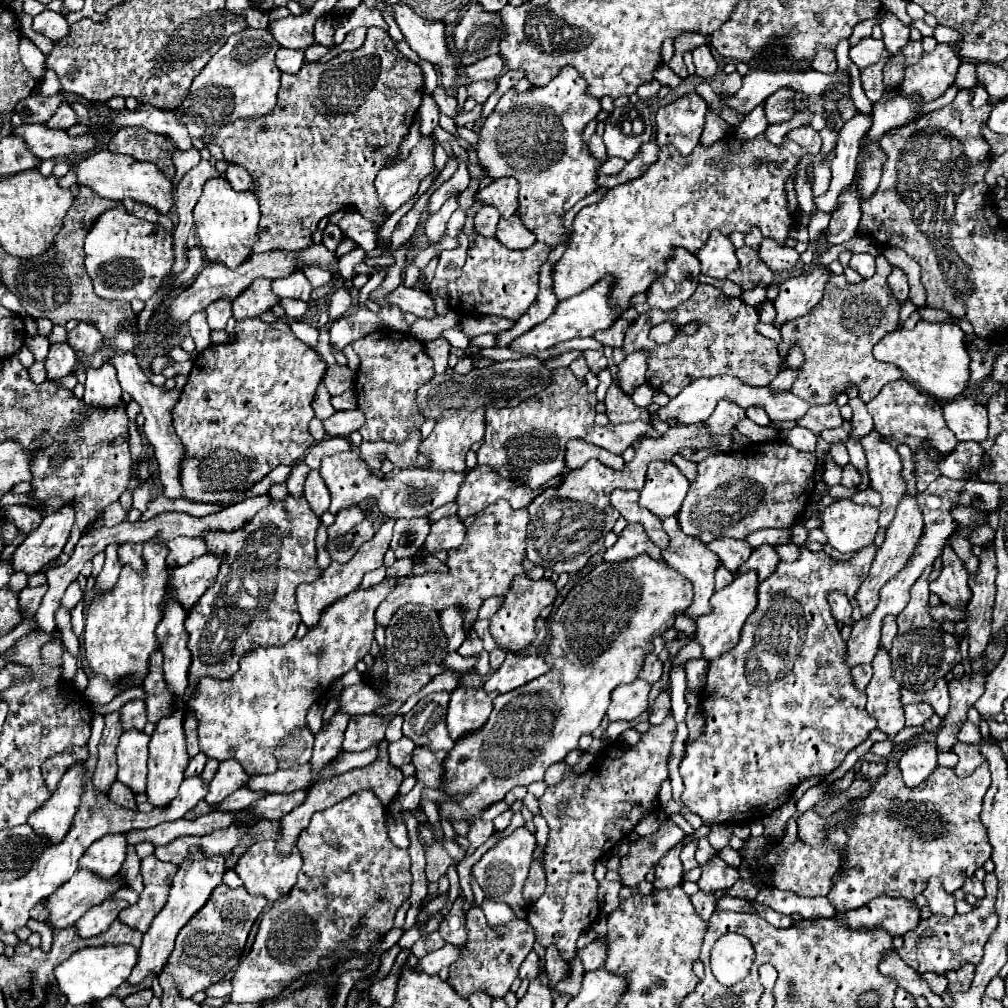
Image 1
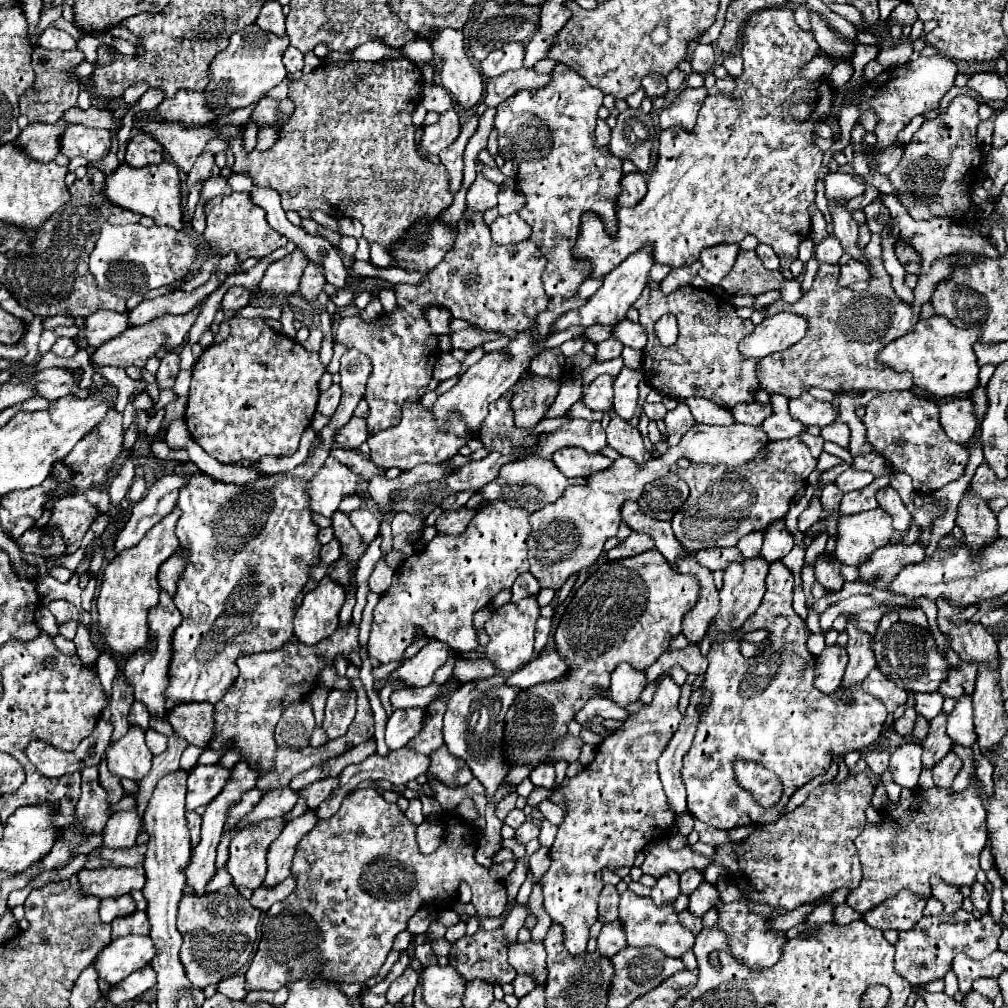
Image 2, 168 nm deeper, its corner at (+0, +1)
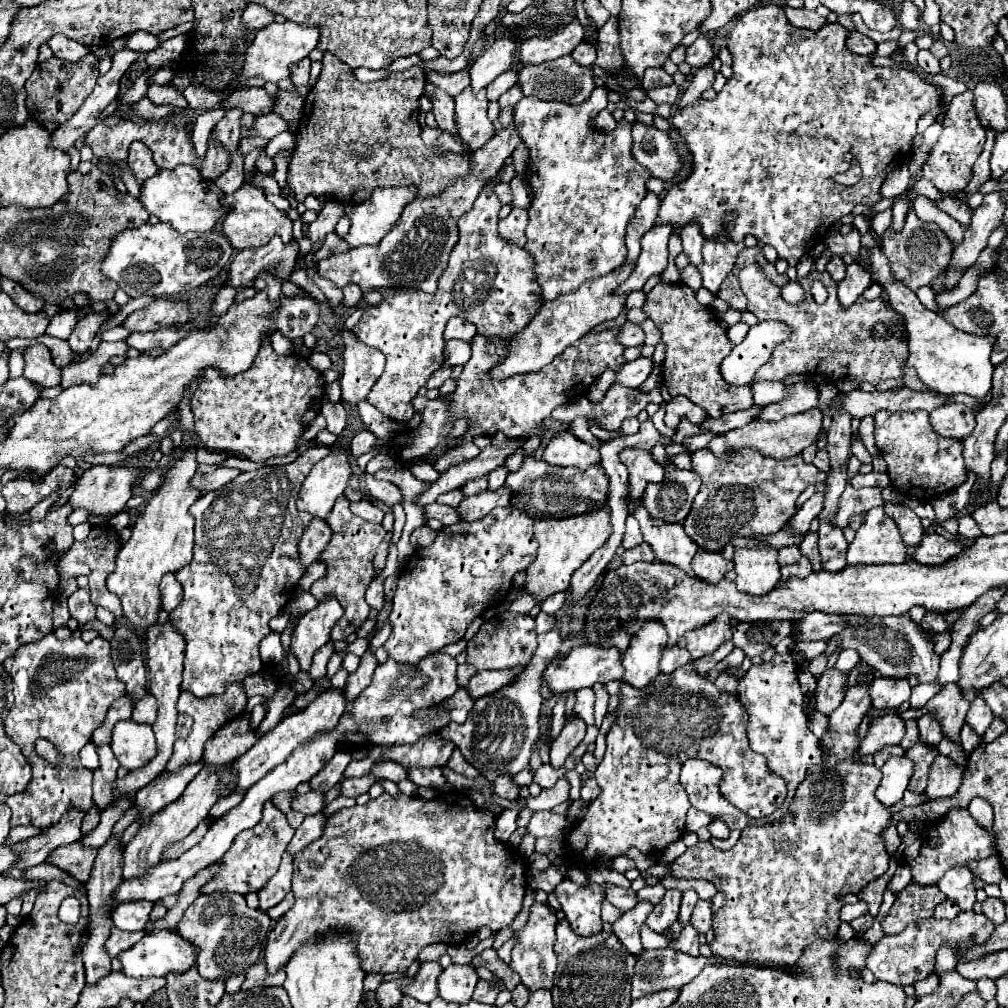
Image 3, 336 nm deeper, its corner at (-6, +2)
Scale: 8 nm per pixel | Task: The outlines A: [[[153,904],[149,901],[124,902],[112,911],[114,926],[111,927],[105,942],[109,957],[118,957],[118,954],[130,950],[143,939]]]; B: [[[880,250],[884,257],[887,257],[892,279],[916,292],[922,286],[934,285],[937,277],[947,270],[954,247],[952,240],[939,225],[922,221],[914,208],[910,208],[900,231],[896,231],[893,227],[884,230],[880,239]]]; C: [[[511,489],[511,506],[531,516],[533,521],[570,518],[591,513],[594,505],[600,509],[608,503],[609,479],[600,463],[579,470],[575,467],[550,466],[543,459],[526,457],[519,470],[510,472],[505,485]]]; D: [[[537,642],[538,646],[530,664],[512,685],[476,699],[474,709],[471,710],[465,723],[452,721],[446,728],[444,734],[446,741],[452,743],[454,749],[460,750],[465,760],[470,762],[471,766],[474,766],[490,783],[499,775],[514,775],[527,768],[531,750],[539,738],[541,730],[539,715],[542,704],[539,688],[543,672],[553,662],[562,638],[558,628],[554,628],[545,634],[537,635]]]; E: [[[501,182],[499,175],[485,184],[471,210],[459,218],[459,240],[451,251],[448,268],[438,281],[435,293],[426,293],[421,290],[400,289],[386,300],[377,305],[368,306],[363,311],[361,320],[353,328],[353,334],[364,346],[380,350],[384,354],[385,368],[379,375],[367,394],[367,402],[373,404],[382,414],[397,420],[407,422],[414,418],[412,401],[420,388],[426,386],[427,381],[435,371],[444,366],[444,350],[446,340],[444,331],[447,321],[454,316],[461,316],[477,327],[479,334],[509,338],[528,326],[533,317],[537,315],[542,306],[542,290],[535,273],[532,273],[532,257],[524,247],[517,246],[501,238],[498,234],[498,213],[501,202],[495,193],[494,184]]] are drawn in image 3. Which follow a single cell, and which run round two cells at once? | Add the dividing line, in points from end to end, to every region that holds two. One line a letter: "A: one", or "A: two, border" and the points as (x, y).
A: two, border (114, 924), (117, 928), (127, 932), (143, 931)
B: one
C: one
D: one
E: one

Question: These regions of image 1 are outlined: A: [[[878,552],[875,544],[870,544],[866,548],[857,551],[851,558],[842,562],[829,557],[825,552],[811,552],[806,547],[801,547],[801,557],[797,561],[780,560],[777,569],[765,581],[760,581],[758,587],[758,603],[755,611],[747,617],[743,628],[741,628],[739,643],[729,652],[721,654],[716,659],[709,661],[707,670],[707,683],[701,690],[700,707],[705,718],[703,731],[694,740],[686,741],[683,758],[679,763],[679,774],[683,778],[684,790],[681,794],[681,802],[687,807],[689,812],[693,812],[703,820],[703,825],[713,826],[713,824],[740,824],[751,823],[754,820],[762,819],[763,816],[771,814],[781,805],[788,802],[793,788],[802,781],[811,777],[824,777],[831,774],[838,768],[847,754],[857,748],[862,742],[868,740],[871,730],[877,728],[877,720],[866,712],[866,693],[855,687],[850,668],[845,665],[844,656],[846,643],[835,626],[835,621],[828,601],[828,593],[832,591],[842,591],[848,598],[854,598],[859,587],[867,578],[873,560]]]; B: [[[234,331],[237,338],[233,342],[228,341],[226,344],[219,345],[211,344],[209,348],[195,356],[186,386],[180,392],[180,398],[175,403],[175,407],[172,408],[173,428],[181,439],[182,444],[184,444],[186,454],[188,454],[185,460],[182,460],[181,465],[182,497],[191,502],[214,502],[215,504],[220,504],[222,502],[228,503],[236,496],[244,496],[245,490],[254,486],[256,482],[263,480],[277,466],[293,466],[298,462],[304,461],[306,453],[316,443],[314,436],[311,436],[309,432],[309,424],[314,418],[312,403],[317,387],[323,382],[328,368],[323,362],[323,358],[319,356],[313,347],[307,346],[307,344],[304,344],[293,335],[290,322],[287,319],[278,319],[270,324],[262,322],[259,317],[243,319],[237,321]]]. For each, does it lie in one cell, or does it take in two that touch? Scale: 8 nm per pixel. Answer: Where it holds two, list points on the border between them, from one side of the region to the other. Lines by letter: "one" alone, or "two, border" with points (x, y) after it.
A: one
B: one

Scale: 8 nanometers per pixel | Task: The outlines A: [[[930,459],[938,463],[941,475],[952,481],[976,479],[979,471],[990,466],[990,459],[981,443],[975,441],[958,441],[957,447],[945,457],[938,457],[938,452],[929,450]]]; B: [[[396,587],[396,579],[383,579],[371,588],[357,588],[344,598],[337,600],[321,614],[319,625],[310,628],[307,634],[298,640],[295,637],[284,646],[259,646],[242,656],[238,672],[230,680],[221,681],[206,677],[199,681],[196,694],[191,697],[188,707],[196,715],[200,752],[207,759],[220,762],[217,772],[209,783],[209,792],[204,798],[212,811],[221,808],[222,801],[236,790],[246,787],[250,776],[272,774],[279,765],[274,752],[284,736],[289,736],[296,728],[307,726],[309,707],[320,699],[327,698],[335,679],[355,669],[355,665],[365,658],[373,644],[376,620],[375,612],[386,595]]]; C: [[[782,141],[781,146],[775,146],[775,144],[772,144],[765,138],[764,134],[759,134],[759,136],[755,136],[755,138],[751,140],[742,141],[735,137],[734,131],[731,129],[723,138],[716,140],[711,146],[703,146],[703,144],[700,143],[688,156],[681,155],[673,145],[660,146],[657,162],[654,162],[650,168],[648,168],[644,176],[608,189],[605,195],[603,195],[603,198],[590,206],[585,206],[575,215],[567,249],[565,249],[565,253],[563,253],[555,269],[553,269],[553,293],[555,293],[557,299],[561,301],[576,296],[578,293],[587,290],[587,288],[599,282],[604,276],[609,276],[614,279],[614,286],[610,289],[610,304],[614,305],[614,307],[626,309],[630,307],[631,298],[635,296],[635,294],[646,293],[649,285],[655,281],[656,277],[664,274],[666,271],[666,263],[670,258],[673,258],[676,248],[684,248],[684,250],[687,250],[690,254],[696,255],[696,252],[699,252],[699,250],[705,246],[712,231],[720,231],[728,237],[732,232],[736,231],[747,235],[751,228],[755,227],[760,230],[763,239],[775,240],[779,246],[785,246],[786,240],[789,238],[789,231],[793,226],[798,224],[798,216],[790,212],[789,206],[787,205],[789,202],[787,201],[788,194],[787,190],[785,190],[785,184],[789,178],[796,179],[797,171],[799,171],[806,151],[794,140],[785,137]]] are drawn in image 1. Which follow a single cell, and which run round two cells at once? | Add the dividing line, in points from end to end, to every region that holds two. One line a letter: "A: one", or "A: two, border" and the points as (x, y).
A: one
B: two, border (220, 762), (223, 759), (234, 758), (249, 776)
C: one

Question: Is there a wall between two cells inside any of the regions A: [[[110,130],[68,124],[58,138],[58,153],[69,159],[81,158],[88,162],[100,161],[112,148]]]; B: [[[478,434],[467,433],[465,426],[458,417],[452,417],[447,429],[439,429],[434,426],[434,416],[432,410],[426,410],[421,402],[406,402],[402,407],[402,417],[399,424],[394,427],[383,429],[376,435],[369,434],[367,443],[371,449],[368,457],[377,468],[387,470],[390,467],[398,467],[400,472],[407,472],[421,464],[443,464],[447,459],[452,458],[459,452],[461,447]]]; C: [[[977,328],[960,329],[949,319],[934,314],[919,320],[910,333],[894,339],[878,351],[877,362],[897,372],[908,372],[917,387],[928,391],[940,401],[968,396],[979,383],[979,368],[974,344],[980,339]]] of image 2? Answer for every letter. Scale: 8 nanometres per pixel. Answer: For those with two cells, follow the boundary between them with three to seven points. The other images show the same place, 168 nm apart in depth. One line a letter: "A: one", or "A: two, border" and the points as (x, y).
A: one
B: one
C: one

